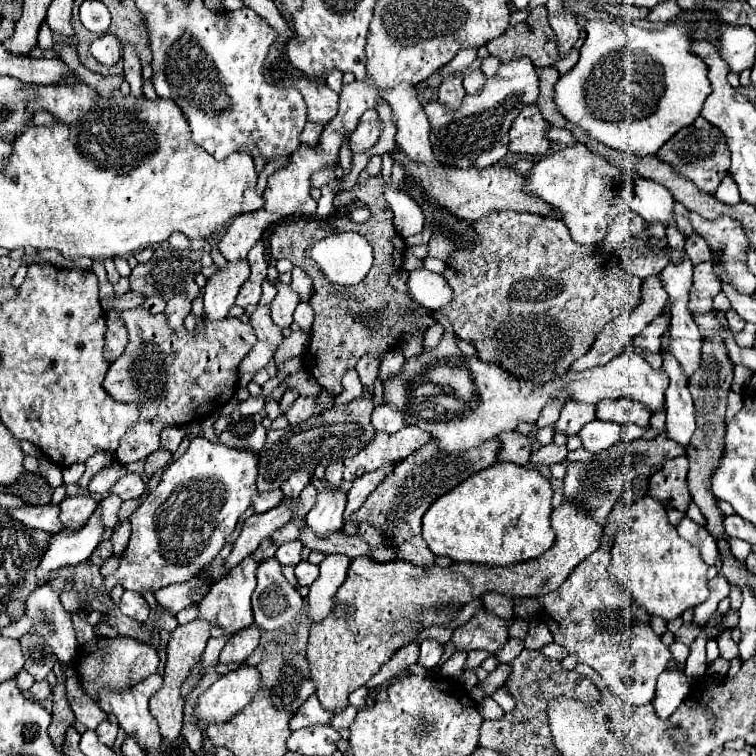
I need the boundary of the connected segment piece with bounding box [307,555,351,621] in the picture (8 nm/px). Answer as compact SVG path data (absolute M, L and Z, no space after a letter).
M327 555L325 561L319 565L321 575L311 585L309 595L307 595L307 601L309 601L307 619L309 621L321 621L325 615L329 615L333 607L333 595L345 581L349 561L351 559L345 555Z

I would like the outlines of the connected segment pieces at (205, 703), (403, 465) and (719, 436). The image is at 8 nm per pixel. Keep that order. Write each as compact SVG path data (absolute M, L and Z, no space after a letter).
M241 667L231 671L215 681L203 695L199 695L193 715L205 725L223 723L253 699L259 683L261 677L255 667Z
M497 439L483 441L479 447L463 453L449 453L437 447L437 441L429 441L417 453L399 461L395 469L385 477L385 481L367 497L367 501L351 515L353 525L369 523L379 529L383 541L395 551L395 561L407 561L421 569L431 569L435 565L435 555L421 539L421 517L425 511L447 491L459 485L463 479L475 475L477 471L493 465L497 461Z
M713 331L709 339L703 339L703 349L701 349L701 365L699 369L689 377L689 389L693 393L695 401L695 417L697 417L697 431L691 437L691 445L687 449L687 459L689 459L689 491L697 507L707 519L707 531L717 537L721 533L721 517L723 513L715 505L715 497L709 485L709 473L713 473L713 461L717 461L717 453L721 453L723 437L725 437L725 407L727 407L727 391L731 387L733 379L733 361L727 355L725 339L721 331Z

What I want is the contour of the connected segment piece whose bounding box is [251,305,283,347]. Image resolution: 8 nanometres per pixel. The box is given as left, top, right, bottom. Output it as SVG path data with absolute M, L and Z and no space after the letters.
M257 305L255 313L251 313L251 325L259 339L269 341L275 347L283 341L281 329L277 329L271 321L271 305Z

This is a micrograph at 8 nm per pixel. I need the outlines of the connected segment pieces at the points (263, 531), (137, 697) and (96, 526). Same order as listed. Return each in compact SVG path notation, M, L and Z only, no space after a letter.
M287 505L275 507L275 509L271 509L267 513L261 513L261 515L257 515L257 513L251 515L243 523L241 535L233 543L231 555L225 559L225 573L231 573L245 557L249 557L257 549L257 545L265 537L269 537L279 527L283 527L291 519L291 515L293 515L293 511Z
M149 675L145 677L143 681L139 681L137 685L133 687L127 687L127 689L111 689L111 687L103 687L99 691L99 697L97 697L97 703L99 707L109 713L109 715L115 715L119 725L125 729L127 735L133 735L137 737L139 745L143 747L143 751L147 753L155 753L161 745L161 733L159 733L159 725L155 721L155 717L151 715L149 711L149 699L151 695L161 687L161 675Z
M95 511L93 519L89 519L89 525L85 525L85 529L79 529L77 533L67 533L67 529L55 533L49 541L49 547L41 563L35 569L35 577L37 577L35 589L45 585L51 573L87 561L95 551L95 547L99 545L101 533L103 533L103 523L99 511Z

